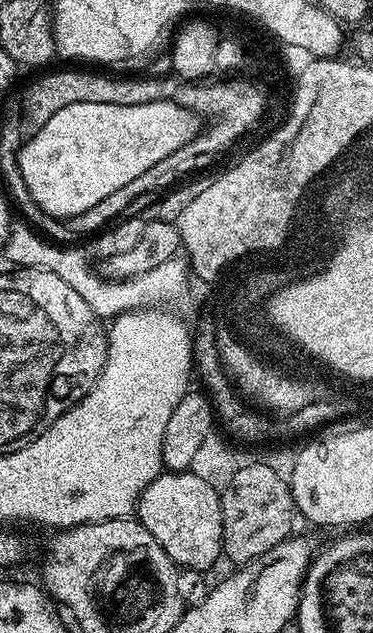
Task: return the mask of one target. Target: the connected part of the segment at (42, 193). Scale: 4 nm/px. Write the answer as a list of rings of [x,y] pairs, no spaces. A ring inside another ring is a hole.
[[[174,99],[168,101],[157,101],[156,103],[140,103],[139,105],[113,105],[112,103],[92,103],[92,102],[76,102],[68,107],[63,107],[56,115],[52,115],[48,123],[38,131],[34,137],[29,138],[23,144],[22,148],[18,150],[18,163],[19,169],[23,173],[24,182],[28,185],[28,191],[32,193],[32,198],[35,199],[39,207],[42,208],[49,216],[59,219],[69,219],[81,212],[88,211],[90,207],[96,206],[102,199],[111,195],[114,191],[124,187],[126,183],[136,179],[138,175],[147,171],[148,168],[156,166],[162,159],[172,155],[174,152],[179,151],[180,148],[189,144],[194,137],[198,136],[200,132],[200,125],[196,119],[197,114],[190,110],[185,109],[184,106],[178,105]]]

